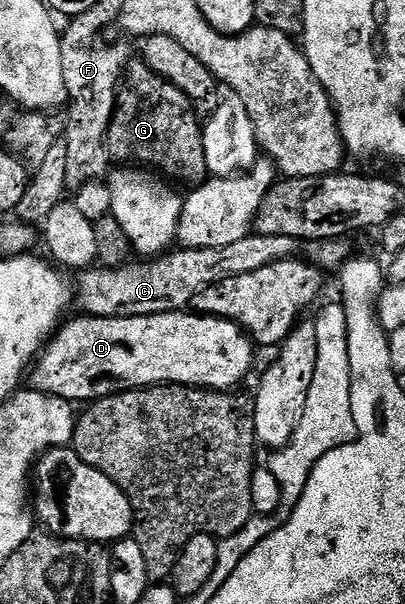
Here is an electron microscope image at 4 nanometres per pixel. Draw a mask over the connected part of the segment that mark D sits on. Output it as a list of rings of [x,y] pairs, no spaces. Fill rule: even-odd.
[[[182,311],[180,313],[160,313],[146,317],[91,317],[77,315],[74,321],[66,320],[57,332],[45,342],[35,364],[31,369],[32,388],[47,397],[61,397],[70,403],[85,401],[92,403],[101,397],[109,397],[112,393],[124,393],[126,389],[146,389],[149,385],[192,385],[194,389],[220,389],[233,391],[249,372],[255,369],[255,345],[248,333],[241,326],[226,317],[206,317],[204,313],[196,311]]]

